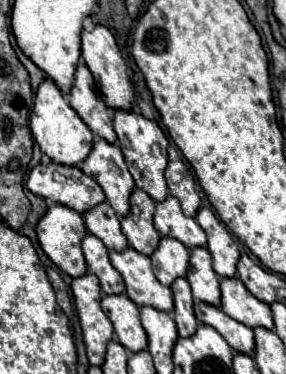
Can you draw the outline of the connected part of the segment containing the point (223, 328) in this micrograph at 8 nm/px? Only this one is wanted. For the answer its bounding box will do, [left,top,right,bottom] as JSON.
[194,302,254,354]

